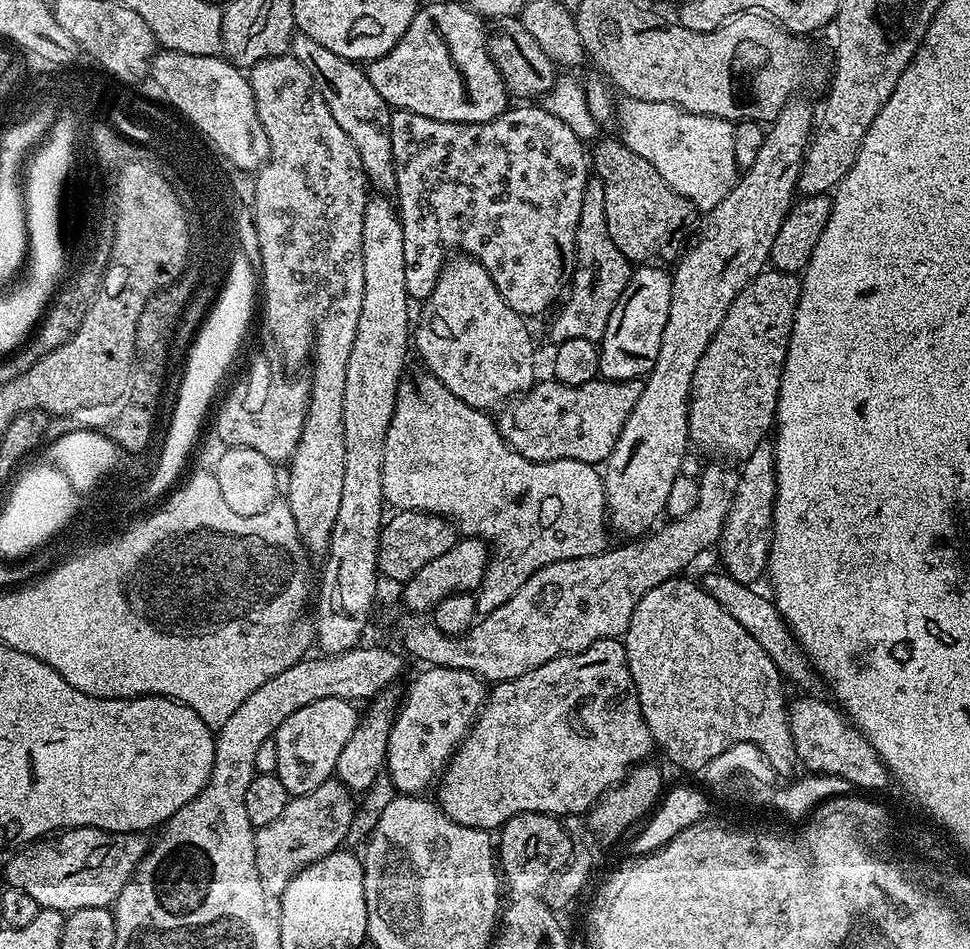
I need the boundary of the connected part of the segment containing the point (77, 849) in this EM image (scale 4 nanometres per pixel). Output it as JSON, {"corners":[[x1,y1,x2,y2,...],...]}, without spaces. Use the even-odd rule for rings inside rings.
{"corners":[[69,828,59,833,60,840,44,838,21,847,8,860,4,868,7,887,30,894,41,908,53,908,62,913,77,912,87,908,106,908,116,903,118,894,136,872,142,858,148,853,150,840,142,832,107,832,101,828]]}

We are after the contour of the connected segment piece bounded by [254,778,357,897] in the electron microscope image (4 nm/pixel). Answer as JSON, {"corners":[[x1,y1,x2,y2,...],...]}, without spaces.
{"corners":[[327,780,310,794,291,797,278,819,270,822,270,826,255,829,254,858,258,878,270,895,279,897,303,868,326,858,326,854,337,851,345,843,357,801,344,800,344,795,346,789,339,780]]}

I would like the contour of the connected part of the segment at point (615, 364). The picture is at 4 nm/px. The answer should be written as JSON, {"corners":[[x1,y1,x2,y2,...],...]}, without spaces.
{"corners":[[655,263,637,267,628,280,626,290,612,307,606,322,606,334,598,342,600,376,606,380,639,380,647,377,662,346,662,330,670,314,672,272]]}

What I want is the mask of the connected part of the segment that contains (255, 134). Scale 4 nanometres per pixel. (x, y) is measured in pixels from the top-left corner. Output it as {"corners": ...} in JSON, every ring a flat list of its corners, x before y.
{"corners":[[160,50,150,61,150,80,185,121,200,124,200,129,216,140,220,152,232,156,235,164,244,164,251,173,267,160,268,139,262,122,258,122,256,96,248,85,247,75,228,60,219,55,195,56]]}

